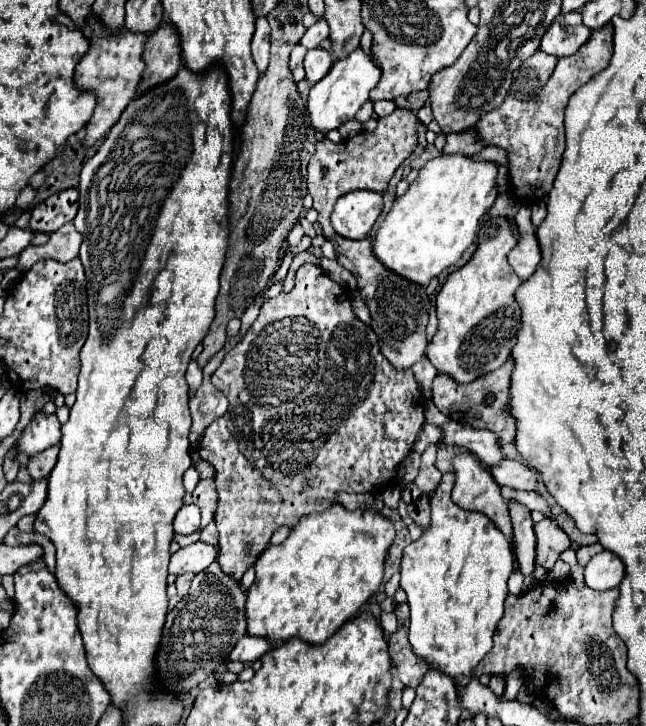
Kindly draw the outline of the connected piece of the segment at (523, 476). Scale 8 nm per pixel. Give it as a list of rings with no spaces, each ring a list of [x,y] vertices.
[[[509,458],[489,470],[499,486],[509,486],[513,490],[535,490],[539,482],[537,470],[527,468],[525,464],[517,460],[509,460]]]

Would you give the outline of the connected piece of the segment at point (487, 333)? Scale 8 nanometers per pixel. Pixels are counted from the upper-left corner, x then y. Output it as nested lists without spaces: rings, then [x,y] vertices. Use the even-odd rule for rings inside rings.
[[[489,218],[481,224],[477,238],[479,244],[471,260],[451,272],[437,294],[439,328],[433,342],[427,346],[427,358],[437,372],[449,374],[461,384],[497,370],[509,358],[521,328],[521,308],[515,300],[515,290],[523,280],[507,262],[509,250],[517,246],[509,218]]]

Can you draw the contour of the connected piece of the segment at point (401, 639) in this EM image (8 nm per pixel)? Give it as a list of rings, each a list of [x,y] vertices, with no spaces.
[[[399,604],[395,608],[395,616],[397,616],[399,628],[389,638],[389,656],[393,660],[393,666],[397,670],[399,680],[403,682],[403,686],[417,688],[421,678],[429,670],[429,664],[421,656],[417,656],[409,644],[409,638],[407,638],[407,634],[409,634],[409,606]]]

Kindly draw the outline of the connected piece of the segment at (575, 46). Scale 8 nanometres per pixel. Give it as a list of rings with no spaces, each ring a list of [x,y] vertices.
[[[579,12],[559,14],[557,20],[551,24],[549,32],[541,38],[541,50],[553,54],[557,58],[575,54],[591,36],[591,30],[583,26]]]

